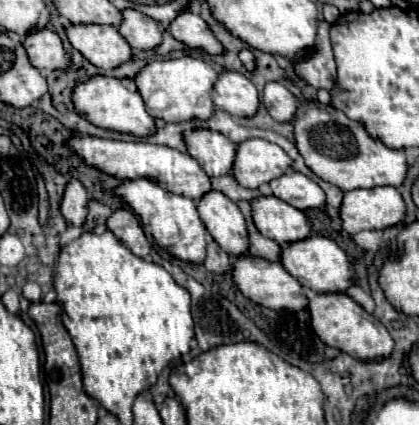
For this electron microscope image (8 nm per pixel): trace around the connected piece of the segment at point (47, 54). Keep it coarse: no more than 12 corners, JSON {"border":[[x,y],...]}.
{"border":[[37,29],[23,41],[37,69],[71,65],[59,35]]}

